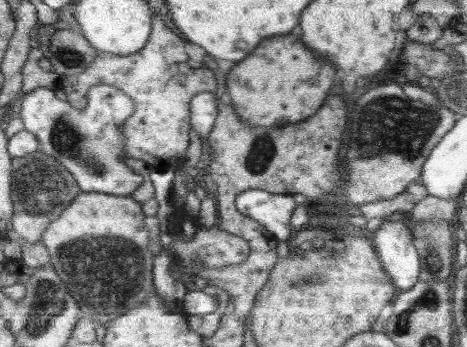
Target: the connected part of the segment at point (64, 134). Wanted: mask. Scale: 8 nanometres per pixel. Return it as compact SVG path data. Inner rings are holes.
M98 84L87 92L83 109L74 109L68 101L58 99L53 90L38 87L24 94L17 116L22 120L24 130L34 134L38 139L40 152L61 162L76 178L82 192L130 196L144 181L143 177L132 170L121 158L121 156L128 157L124 153L122 124L132 116L132 113L134 113L134 101L131 101L126 93L113 85Z

